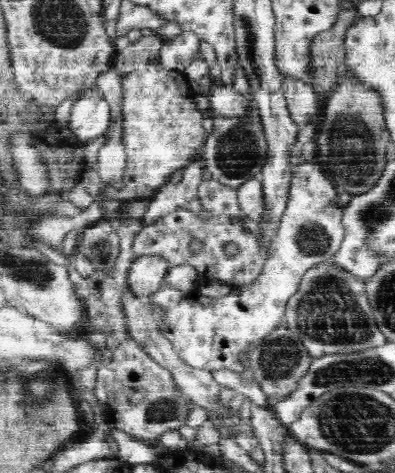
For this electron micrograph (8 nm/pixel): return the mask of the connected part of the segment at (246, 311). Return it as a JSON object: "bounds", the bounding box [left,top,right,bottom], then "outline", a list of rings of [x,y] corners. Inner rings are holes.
{"bounds":[151,160,345,373],"outline":[[[314,160],[299,162],[299,164],[296,162],[294,168],[287,206],[282,213],[279,229],[266,247],[267,259],[263,271],[250,284],[236,284],[231,287],[228,294],[217,298],[203,296],[196,288],[192,291],[178,290],[166,282],[160,285],[156,292],[151,293],[151,300],[167,308],[163,329],[166,338],[172,343],[176,356],[192,368],[206,369],[210,372],[224,369],[237,373],[243,372],[245,367],[240,361],[240,354],[280,328],[287,302],[298,292],[303,276],[312,267],[328,261],[340,246],[345,232],[341,221],[343,205],[335,185],[325,176],[319,163]]]}

